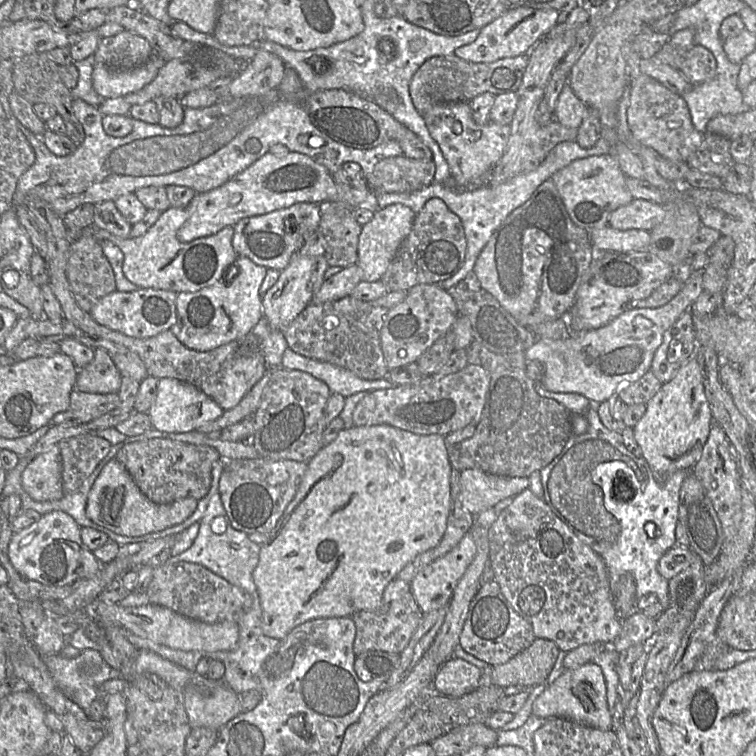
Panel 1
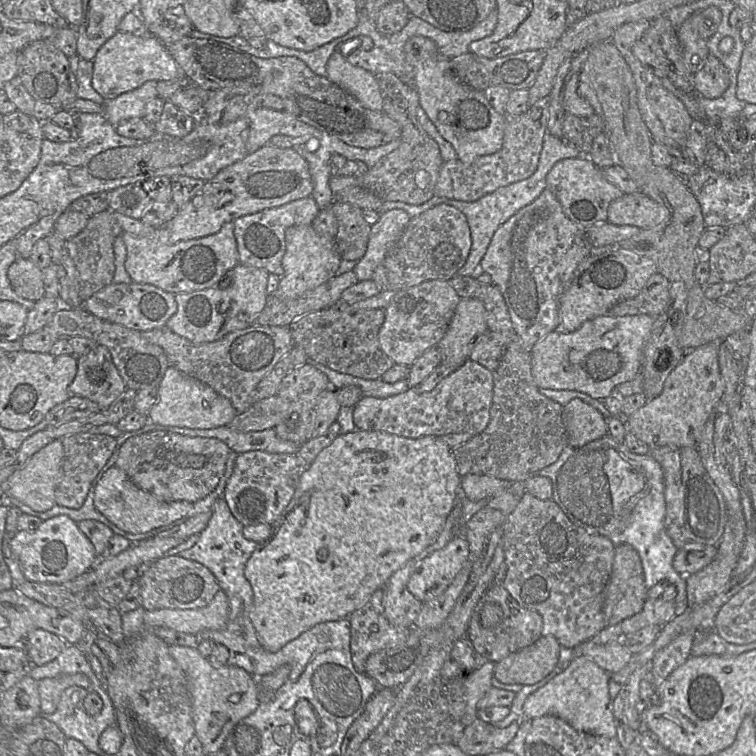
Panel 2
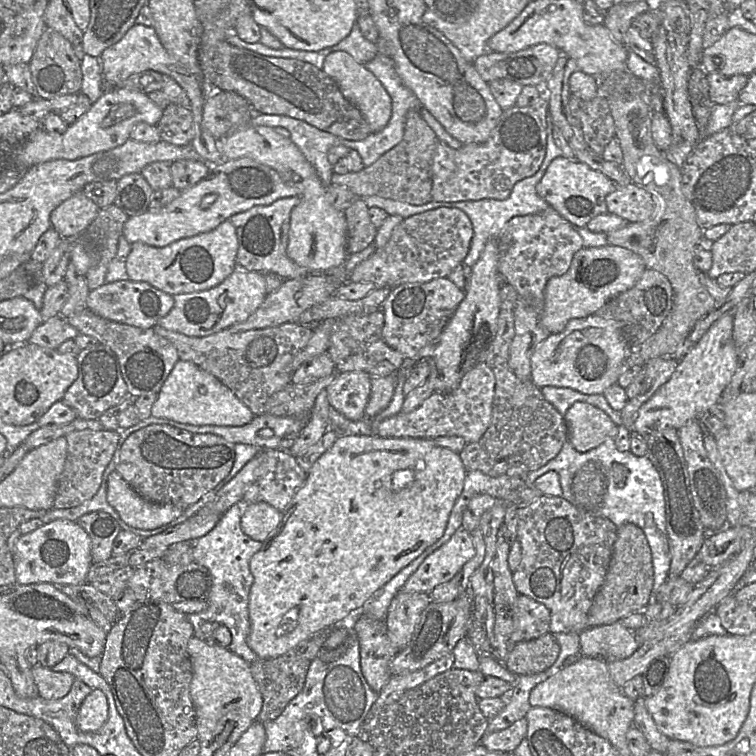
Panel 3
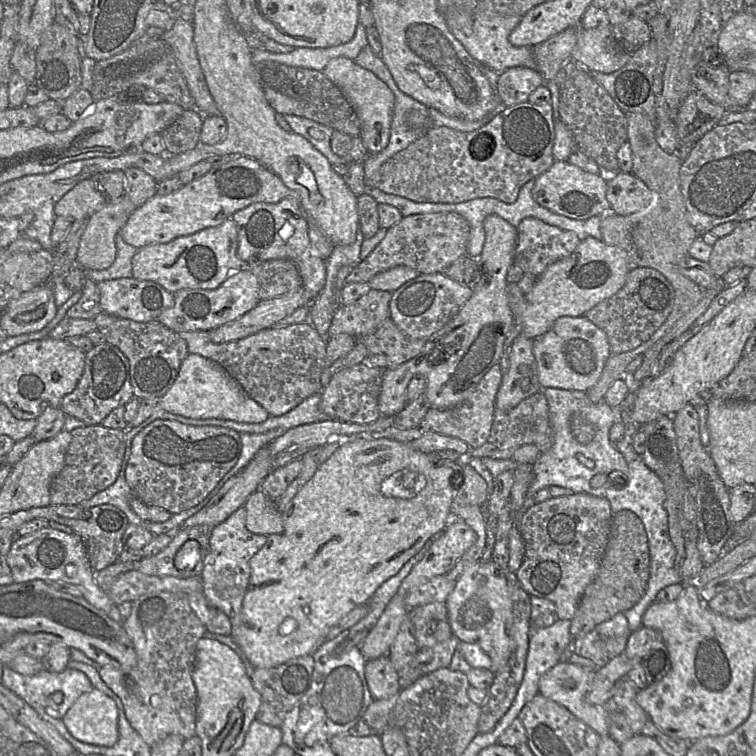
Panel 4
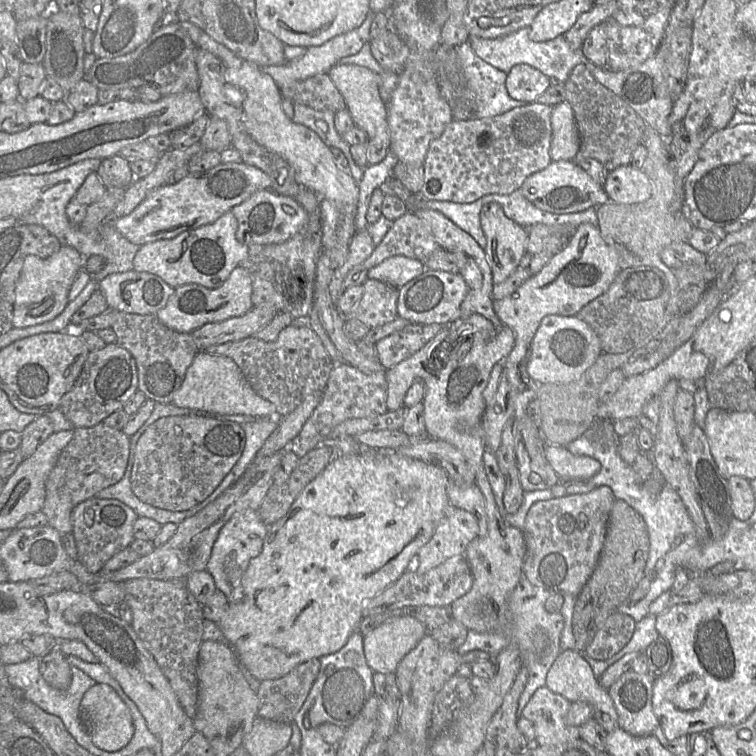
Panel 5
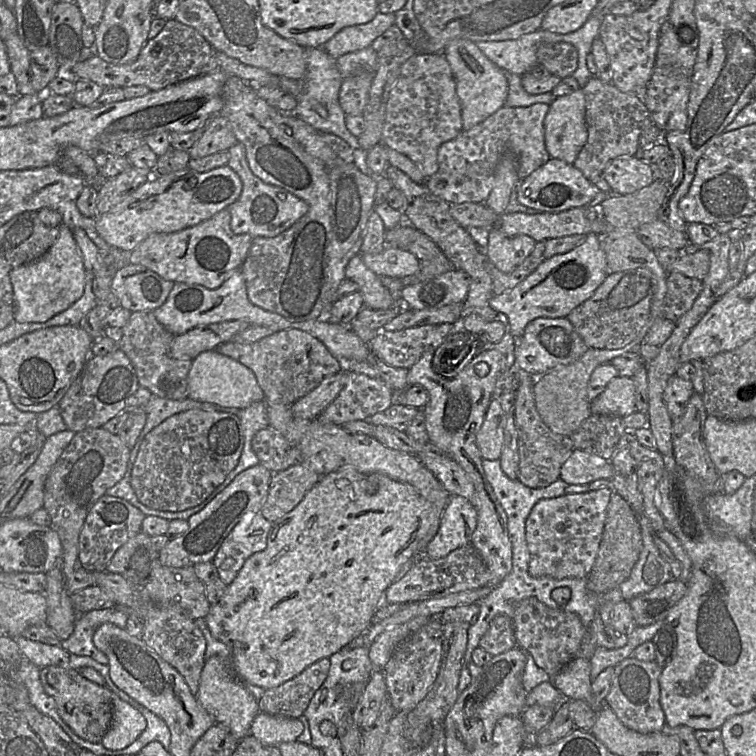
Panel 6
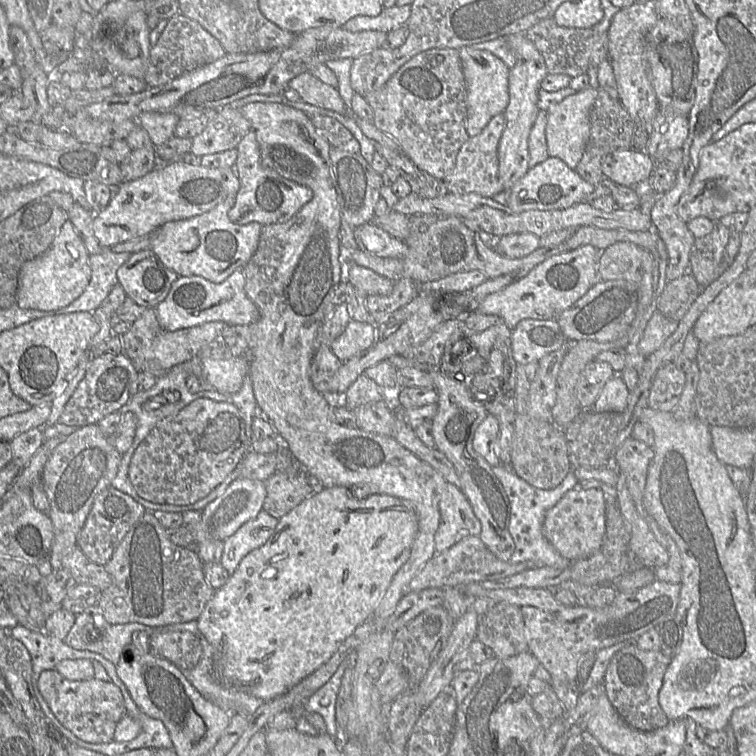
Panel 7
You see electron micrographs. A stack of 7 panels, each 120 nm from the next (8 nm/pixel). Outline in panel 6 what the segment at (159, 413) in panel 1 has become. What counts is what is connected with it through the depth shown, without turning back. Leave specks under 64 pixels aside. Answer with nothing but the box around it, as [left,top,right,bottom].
[187,349,266,409]

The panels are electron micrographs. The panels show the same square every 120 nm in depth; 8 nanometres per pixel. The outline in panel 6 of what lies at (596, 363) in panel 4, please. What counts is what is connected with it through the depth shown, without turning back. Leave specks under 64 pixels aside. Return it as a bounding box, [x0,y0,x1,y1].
[515,317,587,377]

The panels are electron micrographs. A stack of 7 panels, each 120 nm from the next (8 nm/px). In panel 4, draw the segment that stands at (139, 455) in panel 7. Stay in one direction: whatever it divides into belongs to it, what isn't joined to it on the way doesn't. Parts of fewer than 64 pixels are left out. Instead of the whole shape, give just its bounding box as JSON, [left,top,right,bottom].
[125,419,241,514]

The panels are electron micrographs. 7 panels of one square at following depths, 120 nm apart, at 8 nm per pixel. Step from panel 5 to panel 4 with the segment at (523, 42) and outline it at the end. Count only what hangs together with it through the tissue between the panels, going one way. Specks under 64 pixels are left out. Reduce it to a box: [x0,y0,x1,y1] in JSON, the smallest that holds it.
[450,16,536,73]

